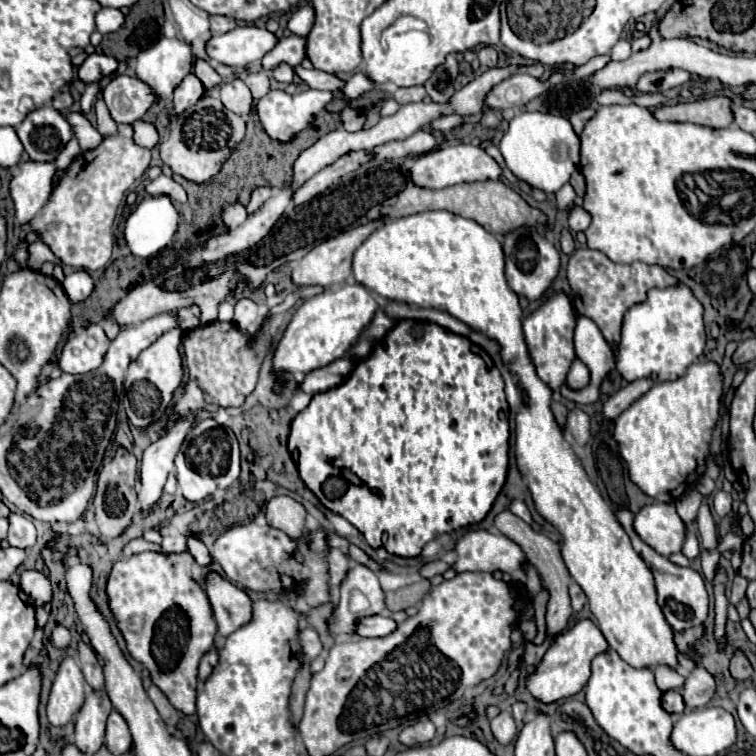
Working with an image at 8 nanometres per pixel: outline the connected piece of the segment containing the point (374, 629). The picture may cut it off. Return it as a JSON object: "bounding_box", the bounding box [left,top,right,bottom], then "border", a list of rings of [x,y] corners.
{"bounding_box":[357,615,397,637],"border":[[[373,615],[359,621],[357,633],[363,637],[385,637],[397,629],[397,623],[385,615]]]}

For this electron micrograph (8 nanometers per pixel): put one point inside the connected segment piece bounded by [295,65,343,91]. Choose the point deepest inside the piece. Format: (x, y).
(315, 79)

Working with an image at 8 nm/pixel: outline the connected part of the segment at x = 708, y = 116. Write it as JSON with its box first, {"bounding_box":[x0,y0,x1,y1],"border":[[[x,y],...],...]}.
{"bounding_box":[653,97,731,129],"border":[[[727,97],[701,99],[693,103],[677,103],[677,105],[661,105],[653,111],[657,121],[673,121],[673,123],[695,123],[711,129],[725,129],[731,125],[731,101]]]}

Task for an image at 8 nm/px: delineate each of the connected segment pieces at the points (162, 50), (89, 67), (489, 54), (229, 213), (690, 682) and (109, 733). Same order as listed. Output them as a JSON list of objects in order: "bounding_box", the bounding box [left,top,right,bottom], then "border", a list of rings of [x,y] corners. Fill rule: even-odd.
[{"bounding_box":[137,37,193,99],"border":[[[161,37],[153,47],[137,55],[137,77],[143,79],[159,99],[171,97],[173,89],[193,71],[193,49],[181,39]]]},{"bounding_box":[79,53,119,83],"border":[[[93,53],[87,57],[87,61],[79,67],[79,79],[83,83],[99,83],[103,77],[115,73],[119,67],[115,57]]]},{"bounding_box":[477,47,497,67],"border":[[[481,47],[477,53],[481,65],[485,67],[495,67],[497,65],[497,51],[493,47]]]},{"bounding_box":[223,203,247,229],"border":[[[233,203],[223,211],[223,223],[227,225],[227,229],[239,227],[245,219],[247,219],[247,211],[241,203]]]},{"bounding_box":[681,667,715,709],"border":[[[697,667],[689,673],[683,689],[681,689],[683,701],[687,707],[691,709],[699,709],[705,707],[713,695],[715,695],[715,681],[713,677],[705,671],[705,667]]]},{"bounding_box":[105,711,131,755],"border":[[[111,711],[107,719],[107,731],[105,731],[105,743],[111,753],[121,755],[131,747],[131,733],[127,727],[127,721],[119,711]]]}]

